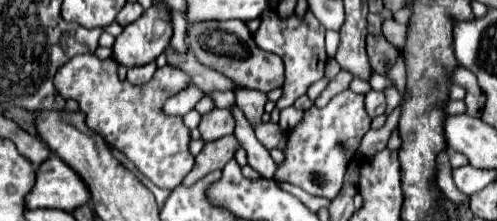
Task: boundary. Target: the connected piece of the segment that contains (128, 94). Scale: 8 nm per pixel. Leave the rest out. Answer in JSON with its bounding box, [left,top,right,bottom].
[54,54,194,190]

